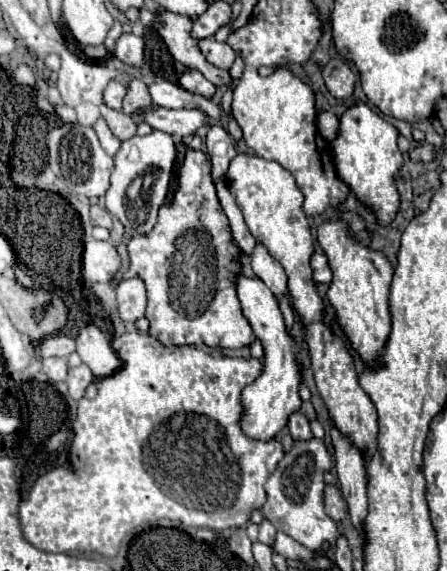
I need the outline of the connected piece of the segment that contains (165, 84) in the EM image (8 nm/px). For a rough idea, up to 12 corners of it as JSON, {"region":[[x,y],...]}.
{"region":[[156,79],[150,97],[164,109],[200,109],[220,119],[222,109],[176,83]]}

